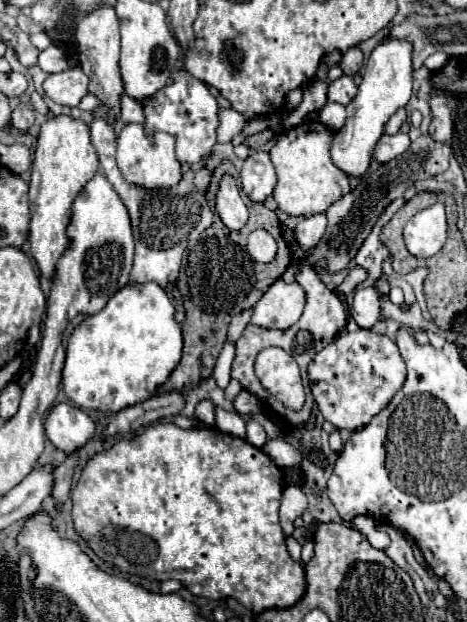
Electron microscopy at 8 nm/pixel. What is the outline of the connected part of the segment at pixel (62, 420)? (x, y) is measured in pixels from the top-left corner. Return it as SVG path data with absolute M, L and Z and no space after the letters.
M55 404L45 420L45 432L55 448L71 454L95 436L95 422L77 406Z

